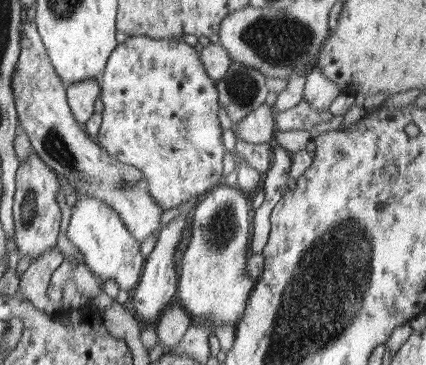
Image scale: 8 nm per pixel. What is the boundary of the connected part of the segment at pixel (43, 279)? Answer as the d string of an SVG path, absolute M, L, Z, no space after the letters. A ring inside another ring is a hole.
M56 247L46 251L32 261L19 280L19 292L23 298L48 315L57 314L64 306L62 300L54 302L47 295L47 286L51 282L51 274L66 260Z

